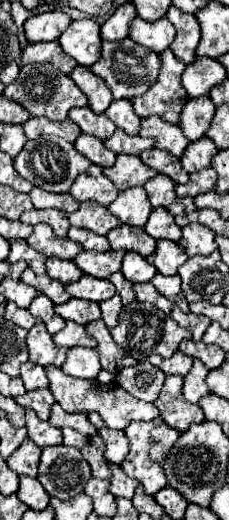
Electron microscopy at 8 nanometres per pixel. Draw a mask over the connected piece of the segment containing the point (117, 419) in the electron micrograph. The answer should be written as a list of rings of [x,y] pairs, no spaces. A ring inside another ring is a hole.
[[[47,365],[45,373],[49,377],[49,387],[51,393],[55,395],[55,401],[67,411],[67,413],[89,413],[89,411],[97,411],[101,415],[101,419],[105,421],[107,427],[111,429],[125,429],[131,421],[151,421],[159,417],[159,409],[153,403],[145,403],[135,399],[131,393],[127,393],[121,385],[111,383],[111,385],[103,385],[99,381],[85,381],[85,379],[77,379],[77,377],[69,377],[65,375],[59,367],[55,365]]]

